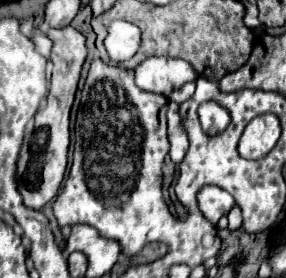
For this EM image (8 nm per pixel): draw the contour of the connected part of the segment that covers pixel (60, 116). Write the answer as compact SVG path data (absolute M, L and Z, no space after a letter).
M66 26L60 30L48 30L46 34L54 42L52 46L54 70L52 70L48 104L44 110L36 112L34 132L28 144L28 158L18 160L18 168L16 168L18 192L24 198L24 206L32 210L40 210L44 204L48 204L58 194L60 184L64 180L66 166L68 166L68 146L70 146L70 110L72 110L80 70L88 56L86 38L76 28Z

